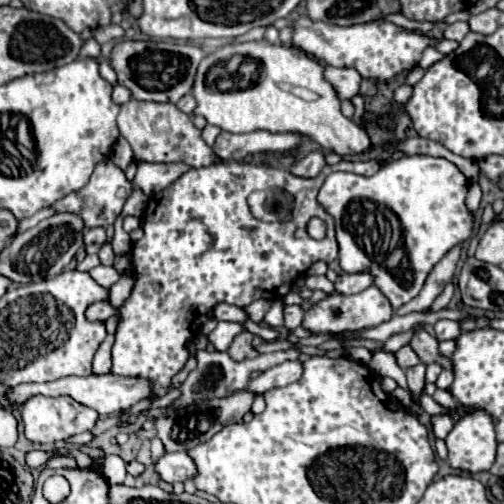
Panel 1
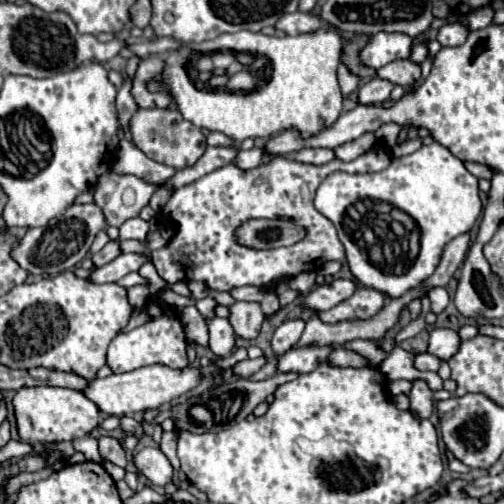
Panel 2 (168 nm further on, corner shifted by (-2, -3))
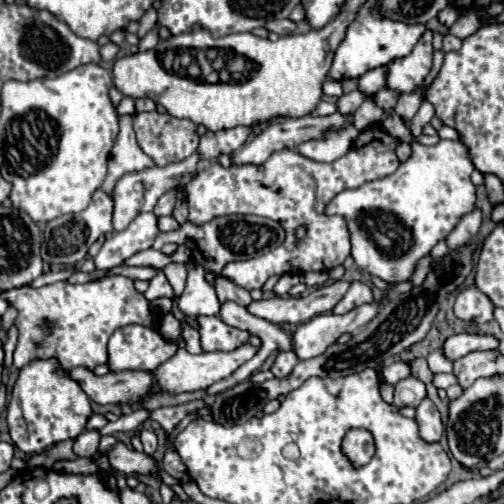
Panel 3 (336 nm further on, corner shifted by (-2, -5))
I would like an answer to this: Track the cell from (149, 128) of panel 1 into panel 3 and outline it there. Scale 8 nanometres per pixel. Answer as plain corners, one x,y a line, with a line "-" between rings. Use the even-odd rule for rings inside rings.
156,110
136,114
134,132
138,146
156,162
156,166
180,162
198,148
196,124

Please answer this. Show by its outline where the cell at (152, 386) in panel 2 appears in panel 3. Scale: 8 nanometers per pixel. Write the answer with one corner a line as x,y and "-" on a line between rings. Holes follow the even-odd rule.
242,344
230,352
202,352
202,354
190,354
184,348
178,348
176,356
172,356
160,368
154,370
154,374
156,374
154,392
180,394
180,392
194,392
194,390
208,388
214,382
228,378
236,368
240,368
244,362
248,362
258,350
260,350
260,346
252,346
252,344

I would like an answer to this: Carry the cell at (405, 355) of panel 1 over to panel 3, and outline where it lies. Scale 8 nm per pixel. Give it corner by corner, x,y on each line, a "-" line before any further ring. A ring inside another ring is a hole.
458,334
458,336
450,336
444,342
444,354
450,360
458,360
470,352
476,350
496,350
500,344
500,340
496,336
488,336
488,334

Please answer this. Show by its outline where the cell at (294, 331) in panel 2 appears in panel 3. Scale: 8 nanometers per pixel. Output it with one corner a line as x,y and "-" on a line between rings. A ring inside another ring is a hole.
280,352
274,366
272,366
272,374
276,378
284,378
292,372
292,368
298,364
298,356
294,352

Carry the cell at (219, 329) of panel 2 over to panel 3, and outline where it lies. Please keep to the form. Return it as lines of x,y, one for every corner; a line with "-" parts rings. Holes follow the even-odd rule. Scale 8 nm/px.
196,316
196,322
202,338
202,350
206,352
234,350
240,344
248,342
248,338
252,336
250,332
224,324
218,316

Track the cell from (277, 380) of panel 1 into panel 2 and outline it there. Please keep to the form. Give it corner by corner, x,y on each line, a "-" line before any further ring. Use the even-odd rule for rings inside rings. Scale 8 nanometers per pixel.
310,346
310,348
292,348
284,356
278,358
276,372
294,372
294,374
310,374
316,370
318,364
328,360
328,354
332,352
332,346

